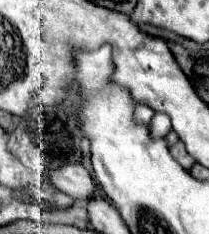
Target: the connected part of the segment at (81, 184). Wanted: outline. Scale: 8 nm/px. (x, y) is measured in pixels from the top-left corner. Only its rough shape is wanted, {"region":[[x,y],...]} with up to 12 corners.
{"region":[[75,162],[47,168],[53,186],[85,204],[95,194],[89,170]]}

